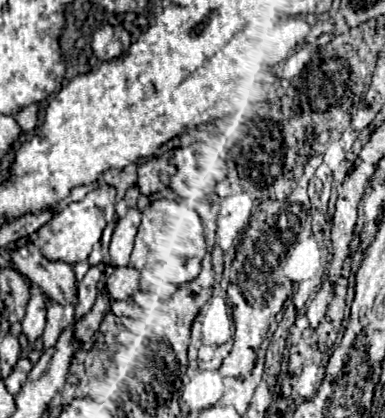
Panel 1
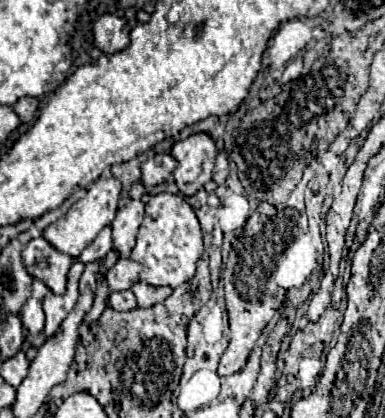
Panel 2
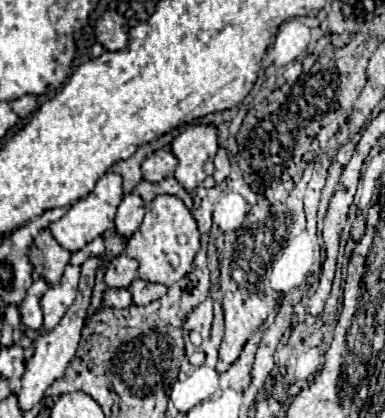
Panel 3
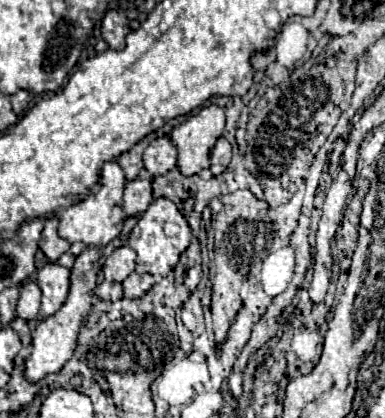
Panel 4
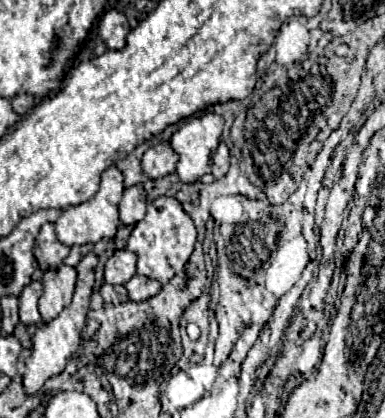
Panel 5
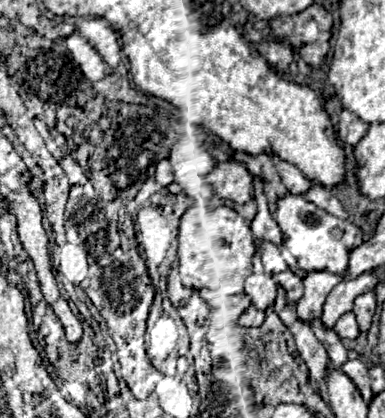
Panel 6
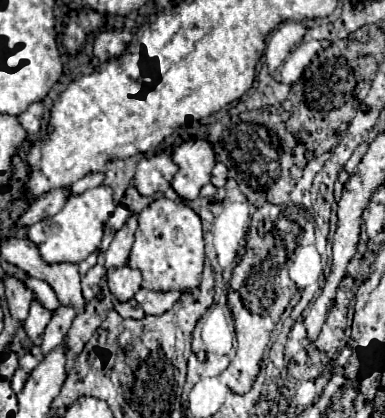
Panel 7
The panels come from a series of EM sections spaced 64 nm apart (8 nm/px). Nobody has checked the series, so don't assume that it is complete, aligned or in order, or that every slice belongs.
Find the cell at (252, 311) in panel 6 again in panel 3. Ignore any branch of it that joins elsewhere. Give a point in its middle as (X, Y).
(117, 298)

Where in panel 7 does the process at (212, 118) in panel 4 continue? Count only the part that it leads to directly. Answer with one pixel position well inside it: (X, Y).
(194, 160)

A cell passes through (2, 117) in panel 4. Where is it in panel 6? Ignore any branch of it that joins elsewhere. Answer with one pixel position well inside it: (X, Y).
(376, 150)

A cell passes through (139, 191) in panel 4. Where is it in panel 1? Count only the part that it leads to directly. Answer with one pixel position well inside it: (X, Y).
(122, 246)

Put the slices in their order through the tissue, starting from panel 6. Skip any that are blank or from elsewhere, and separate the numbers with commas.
6, 7, 1, 2, 3, 5, 4

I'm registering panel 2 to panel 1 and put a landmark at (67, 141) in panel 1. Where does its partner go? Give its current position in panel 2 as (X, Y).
(68, 137)

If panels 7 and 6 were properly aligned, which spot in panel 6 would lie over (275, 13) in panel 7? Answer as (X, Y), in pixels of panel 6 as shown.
(108, 9)

